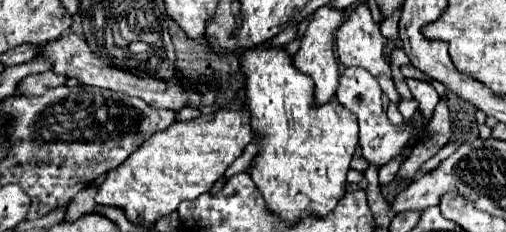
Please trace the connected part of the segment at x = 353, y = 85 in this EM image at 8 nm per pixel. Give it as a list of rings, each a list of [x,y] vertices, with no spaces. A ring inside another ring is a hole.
[[[346,68],[344,74],[340,76],[340,86],[336,90],[336,98],[340,100],[340,104],[344,104],[348,110],[352,110],[358,116],[358,124],[360,124],[360,146],[362,146],[362,156],[376,166],[384,166],[386,162],[390,162],[392,158],[396,158],[398,154],[404,152],[404,146],[410,140],[416,140],[422,136],[422,128],[426,126],[426,122],[420,126],[420,132],[414,134],[410,126],[402,124],[402,126],[394,126],[390,124],[390,120],[386,118],[386,114],[382,112],[382,90],[376,82],[376,78],[372,74],[368,74],[368,70],[360,70],[360,68]]]

